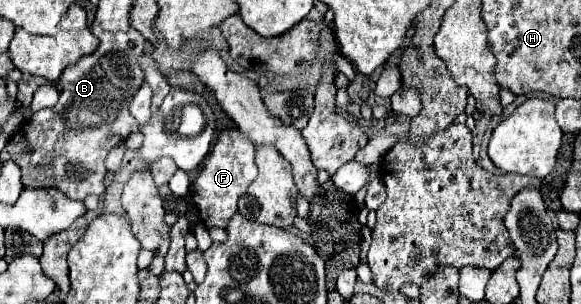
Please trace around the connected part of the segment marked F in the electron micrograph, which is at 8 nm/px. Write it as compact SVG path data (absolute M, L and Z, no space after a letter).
M237 129L221 131L209 157L205 157L199 177L191 185L191 197L199 209L201 221L207 229L227 227L229 219L237 213L237 199L247 191L247 187L257 177L255 165L255 145Z

